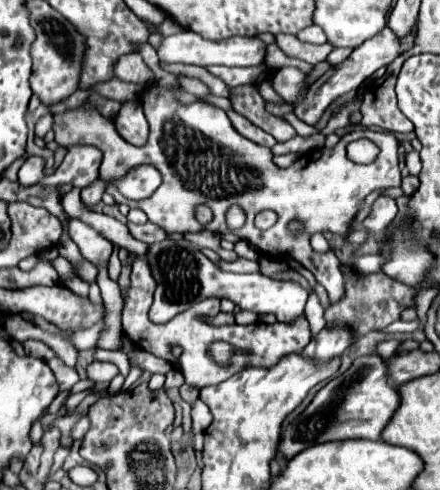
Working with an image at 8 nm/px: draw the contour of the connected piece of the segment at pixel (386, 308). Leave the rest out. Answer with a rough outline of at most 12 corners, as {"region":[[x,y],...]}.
{"region":[[384,272],[356,280],[326,308],[326,324],[358,320],[362,336],[415,307],[415,288]]}

